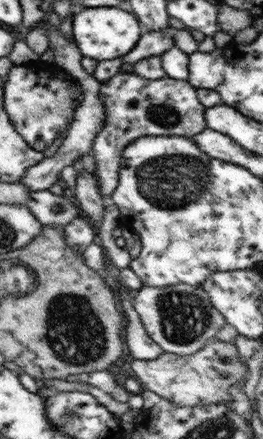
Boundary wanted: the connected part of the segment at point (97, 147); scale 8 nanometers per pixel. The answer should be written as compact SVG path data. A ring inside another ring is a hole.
M118 72L114 77L106 81L100 81L100 97L106 108L106 118L104 118L104 128L94 139L92 146L92 157L94 157L95 171L99 194L106 203L112 203L111 197L114 189L118 186L119 167L122 160L122 151L132 141L145 136L179 136L192 139L198 136L206 127L205 107L198 99L197 88L188 80L172 79L168 76L150 80L144 79L133 72Z

